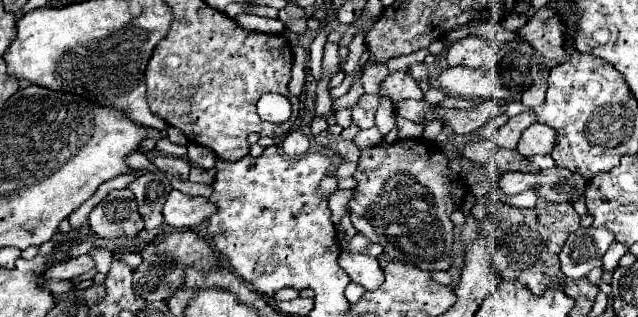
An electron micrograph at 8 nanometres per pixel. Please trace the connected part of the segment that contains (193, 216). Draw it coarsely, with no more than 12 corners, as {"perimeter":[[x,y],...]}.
{"perimeter":[[179,190],[167,196],[165,224],[199,226],[213,214],[209,198]]}

